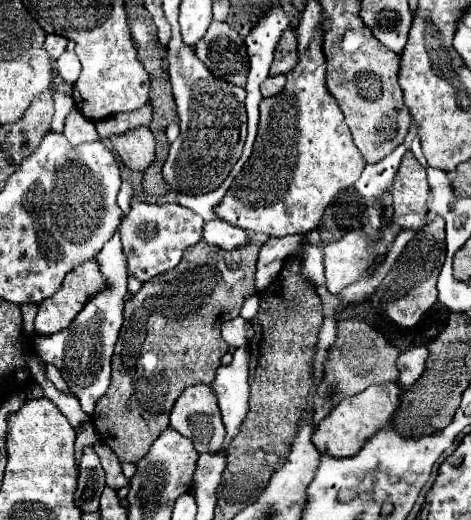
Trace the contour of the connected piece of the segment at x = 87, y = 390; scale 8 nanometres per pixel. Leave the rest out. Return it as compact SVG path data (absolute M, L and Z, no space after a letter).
M116 232L108 244L98 252L98 262L104 278L108 278L108 288L96 296L92 296L84 310L76 316L76 320L66 328L50 336L36 336L34 346L38 356L46 364L58 366L62 378L68 382L70 392L80 400L82 410L92 416L94 404L100 396L106 394L110 386L110 362L114 344L118 340L118 332L122 328L122 310L124 310L124 296L126 296L126 280L128 280L128 264L120 244L120 232Z

